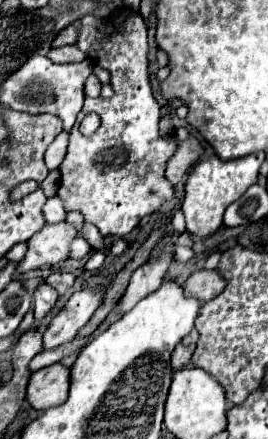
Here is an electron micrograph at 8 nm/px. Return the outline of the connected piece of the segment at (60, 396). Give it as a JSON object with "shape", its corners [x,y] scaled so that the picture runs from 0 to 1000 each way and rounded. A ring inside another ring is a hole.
{"shape":[[[216,825],[112,856],[97,911],[127,934],[179,934],[187,925],[216,925],[254,907],[254,884],[261,884],[261,838],[239,838]]]}

